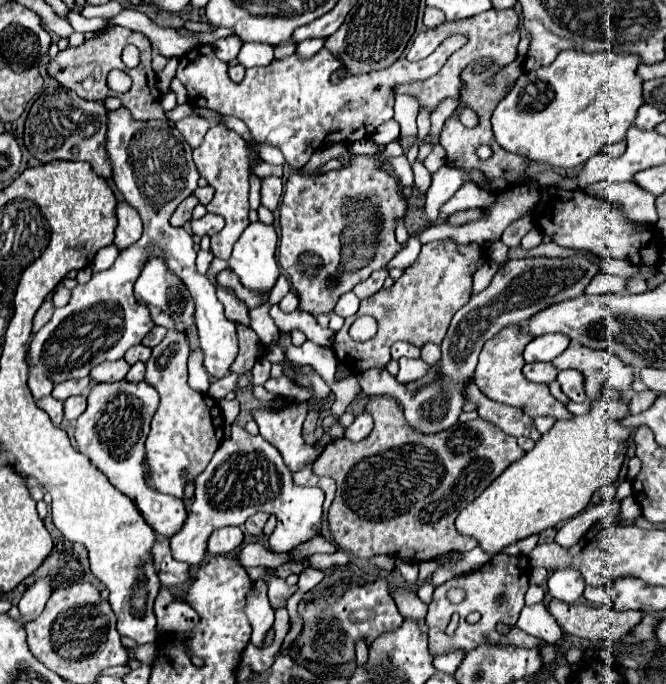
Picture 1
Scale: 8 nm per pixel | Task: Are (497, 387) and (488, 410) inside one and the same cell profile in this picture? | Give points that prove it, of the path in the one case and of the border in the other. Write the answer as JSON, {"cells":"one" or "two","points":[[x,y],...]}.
{"cells":"two","points":[[473,382],[489,400],[494,400],[507,406],[514,406],[534,419]]}

